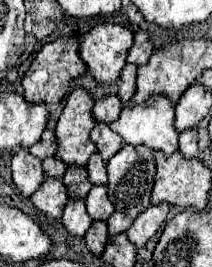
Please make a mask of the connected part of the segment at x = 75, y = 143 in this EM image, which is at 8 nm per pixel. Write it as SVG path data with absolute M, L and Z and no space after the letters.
M75 88L65 102L65 108L59 116L55 136L57 136L57 158L67 166L85 168L89 156L95 154L95 144L89 140L89 132L95 126L93 114L93 98Z

